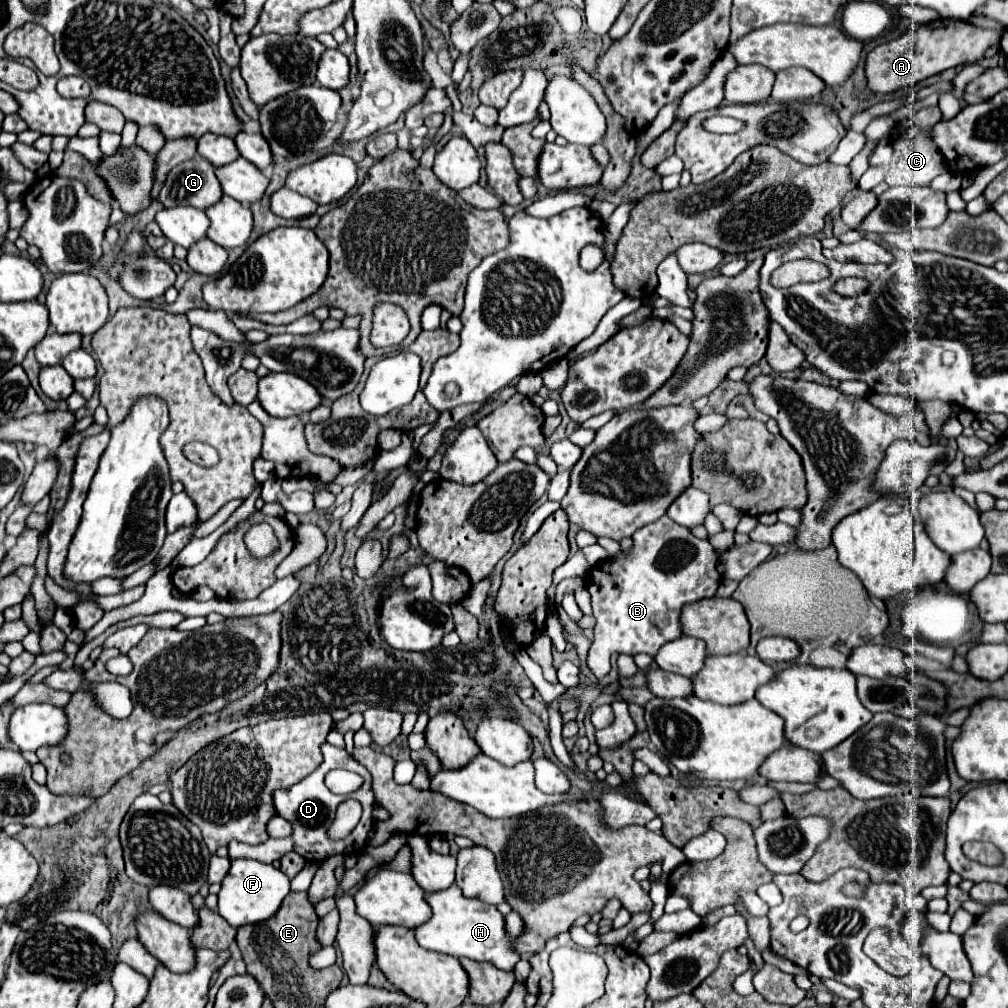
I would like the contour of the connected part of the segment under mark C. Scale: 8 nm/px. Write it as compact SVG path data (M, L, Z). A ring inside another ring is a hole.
M919 133L913 141L895 139L893 147L895 159L887 175L887 185L929 185L949 169L947 159L925 133Z

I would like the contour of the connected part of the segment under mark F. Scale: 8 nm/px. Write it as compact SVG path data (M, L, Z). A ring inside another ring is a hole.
M231 859L231 869L221 881L219 891L219 915L233 927L249 925L255 921L267 921L277 913L283 897L289 893L289 879L273 865L255 859Z

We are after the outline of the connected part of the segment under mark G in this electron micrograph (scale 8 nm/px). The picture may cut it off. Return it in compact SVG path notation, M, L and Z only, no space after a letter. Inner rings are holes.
M195 157L175 165L169 171L159 191L159 201L165 207L191 205L197 209L207 209L215 205L221 195L223 191L215 177L215 167L207 159Z

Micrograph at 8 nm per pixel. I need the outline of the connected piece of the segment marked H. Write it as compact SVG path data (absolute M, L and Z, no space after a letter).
M451 885L443 891L429 893L427 903L433 911L431 919L415 927L415 939L423 949L447 953L453 957L469 957L475 961L493 961L495 967L503 971L513 971L519 961L519 953L513 951L511 941L505 933L505 919L495 905L487 905L479 899L463 897L457 885Z

